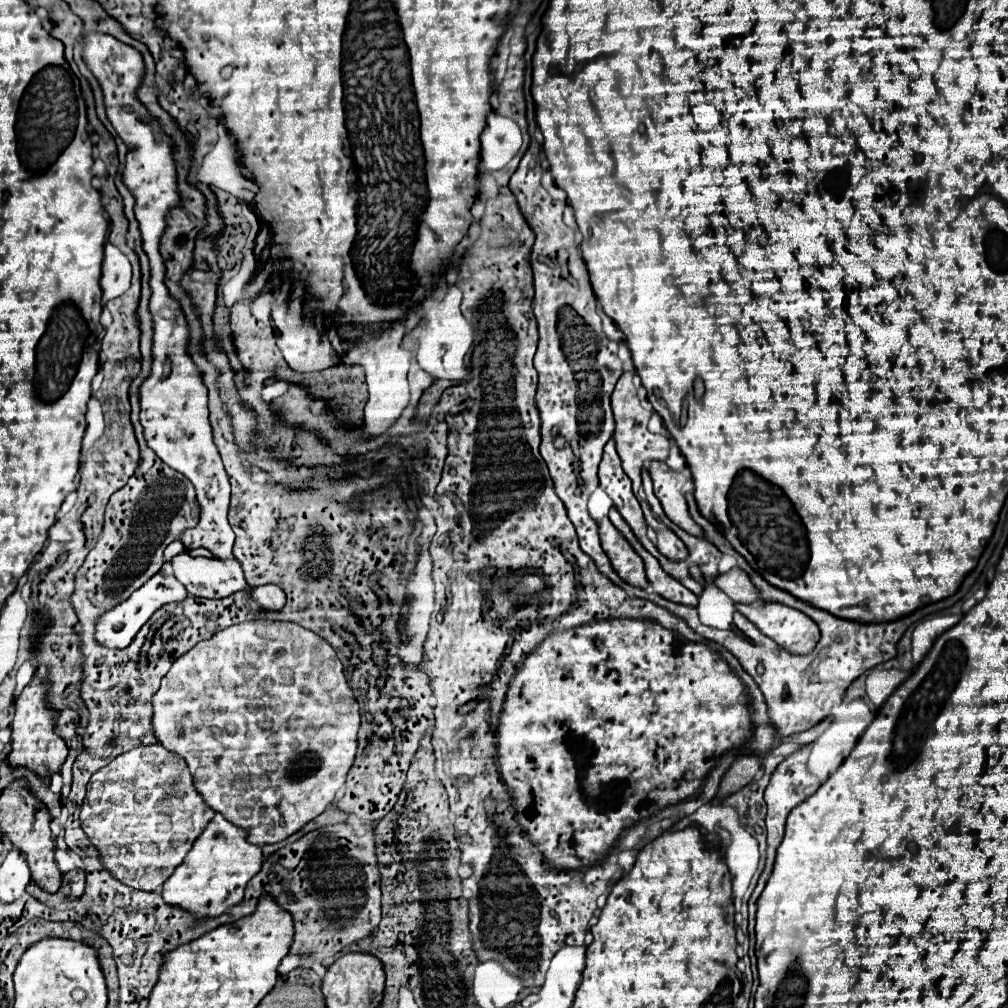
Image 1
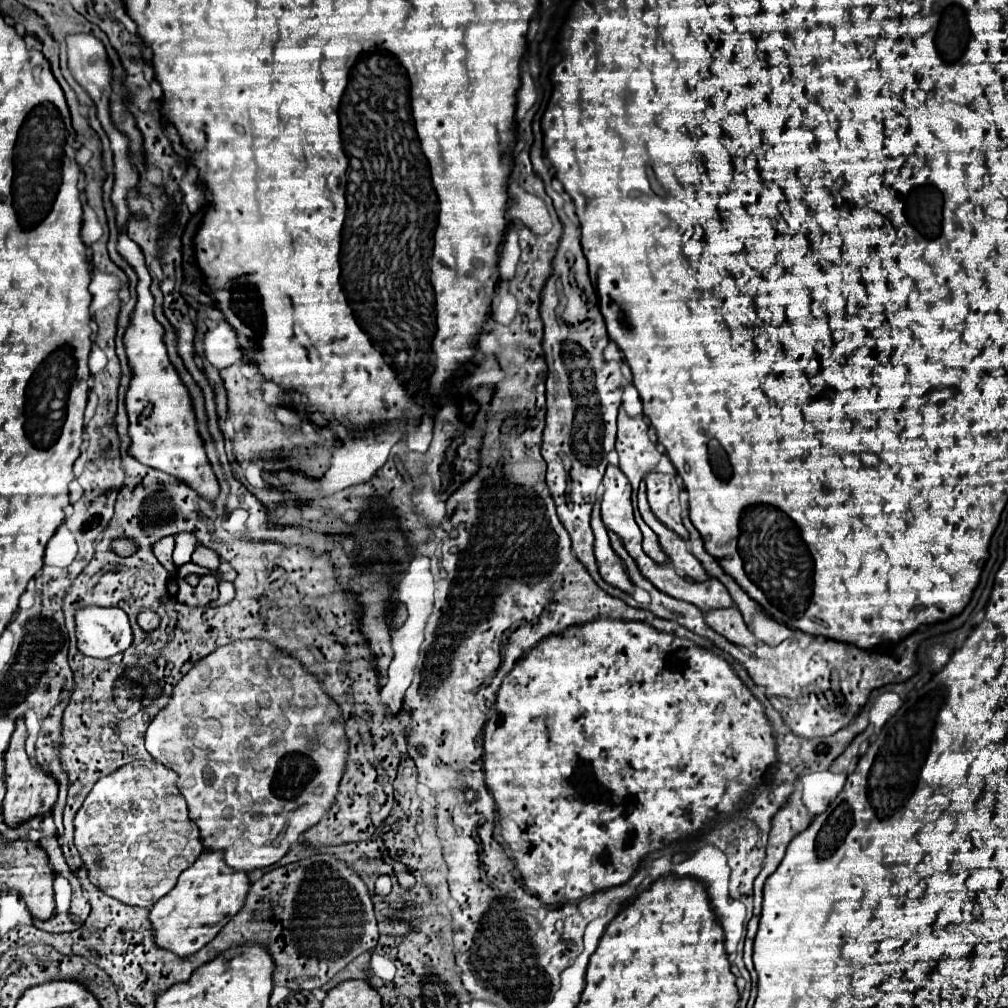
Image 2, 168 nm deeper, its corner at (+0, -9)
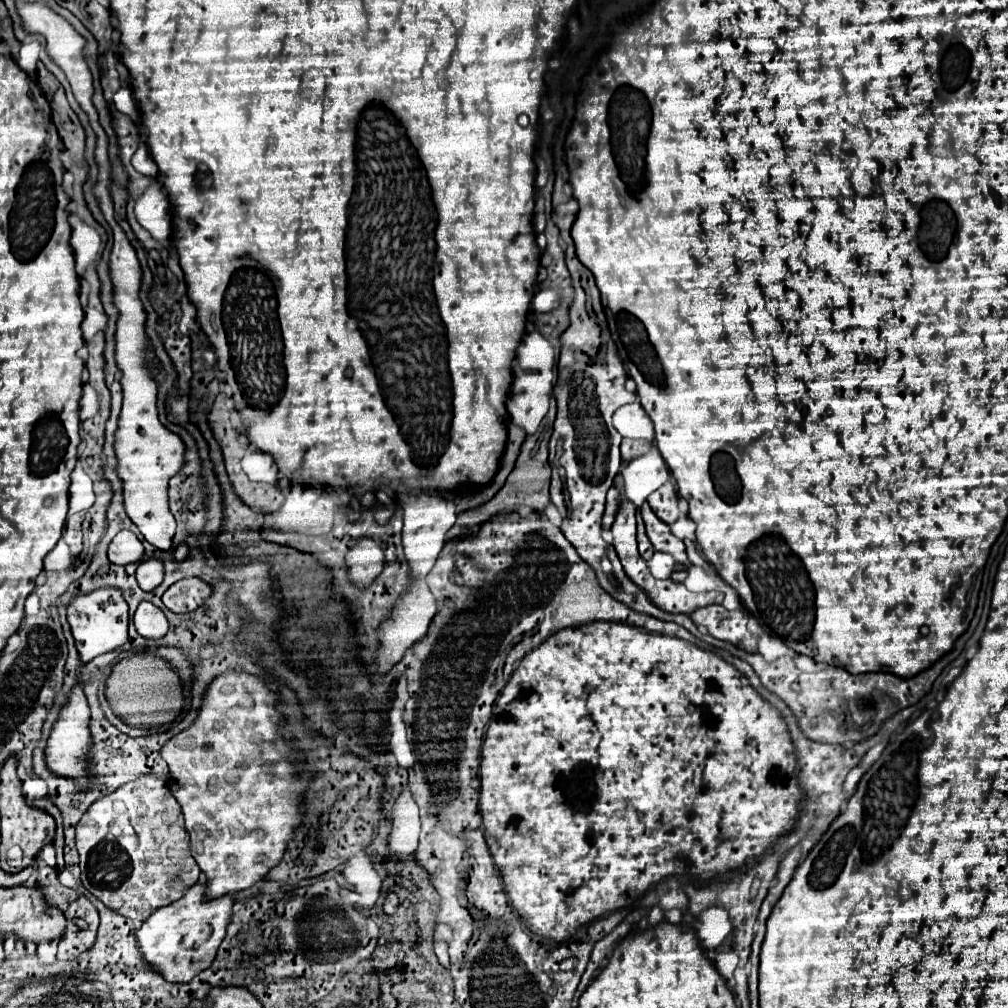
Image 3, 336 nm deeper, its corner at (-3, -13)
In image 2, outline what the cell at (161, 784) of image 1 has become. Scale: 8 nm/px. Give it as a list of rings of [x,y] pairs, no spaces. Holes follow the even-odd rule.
[[[131,761],[115,773],[101,777],[77,811],[75,847],[79,849],[89,881],[125,905],[151,909],[175,887],[179,875],[201,855],[199,829],[187,817],[187,803],[179,793],[175,779],[177,775],[157,761]]]

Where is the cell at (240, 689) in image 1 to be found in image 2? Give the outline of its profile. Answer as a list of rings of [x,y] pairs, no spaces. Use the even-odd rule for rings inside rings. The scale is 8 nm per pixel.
[[[251,639],[223,645],[193,665],[193,669],[183,677],[183,681],[175,685],[169,707],[159,711],[159,715],[151,721],[145,735],[145,747],[155,761],[163,763],[167,769],[177,773],[179,777],[177,787],[181,795],[187,799],[191,821],[199,827],[203,851],[223,851],[227,867],[245,873],[253,869],[265,869],[277,863],[311,825],[315,825],[321,817],[327,815],[331,803],[335,801],[347,759],[347,739],[343,731],[341,709],[333,703],[331,697],[325,695],[323,685],[319,685],[319,681],[315,681],[315,677],[311,677],[311,673],[297,659],[273,649],[273,645],[269,645],[267,641],[251,641]]]

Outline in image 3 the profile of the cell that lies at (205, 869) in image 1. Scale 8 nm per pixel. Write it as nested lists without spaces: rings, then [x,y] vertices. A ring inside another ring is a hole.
[[[200,881],[194,883],[192,887],[186,889],[186,893],[178,901],[154,911],[136,931],[136,937],[146,961],[156,971],[160,971],[170,983],[190,981],[202,969],[208,969],[210,963],[214,961],[216,951],[230,925],[232,907],[234,907],[232,895],[208,899],[206,883],[200,883]]]

